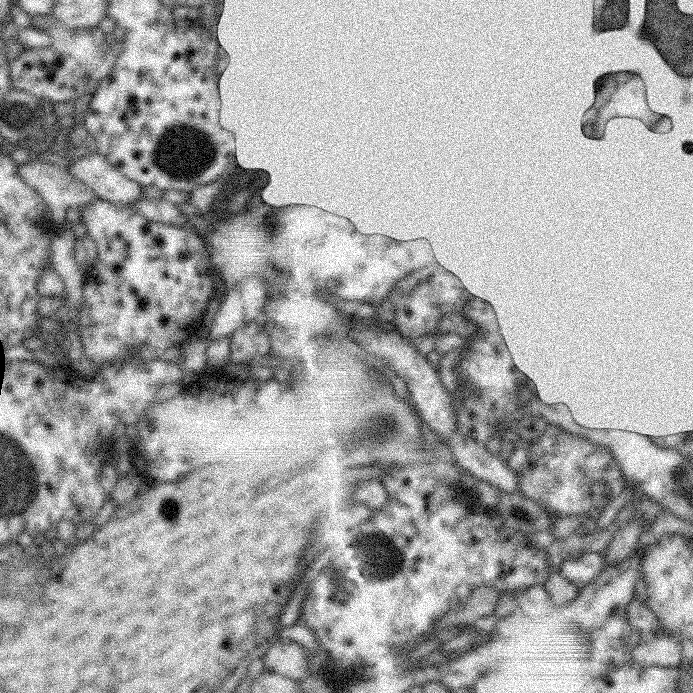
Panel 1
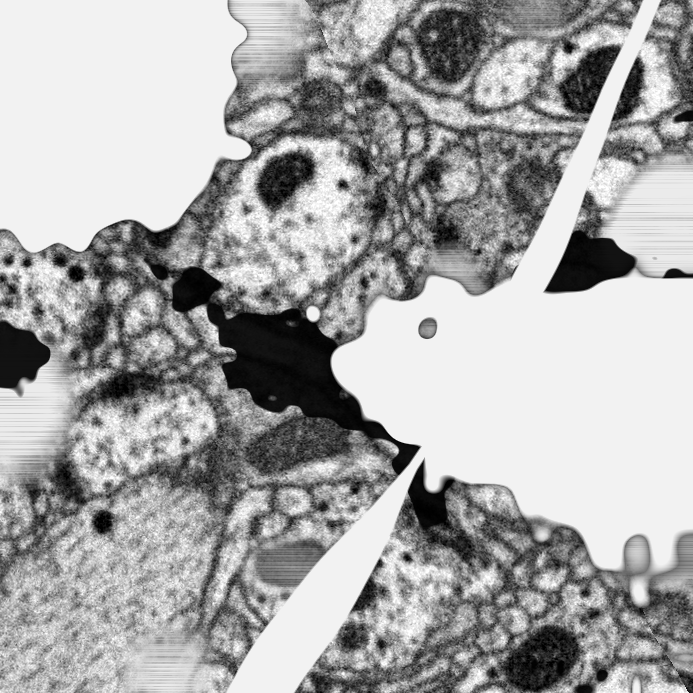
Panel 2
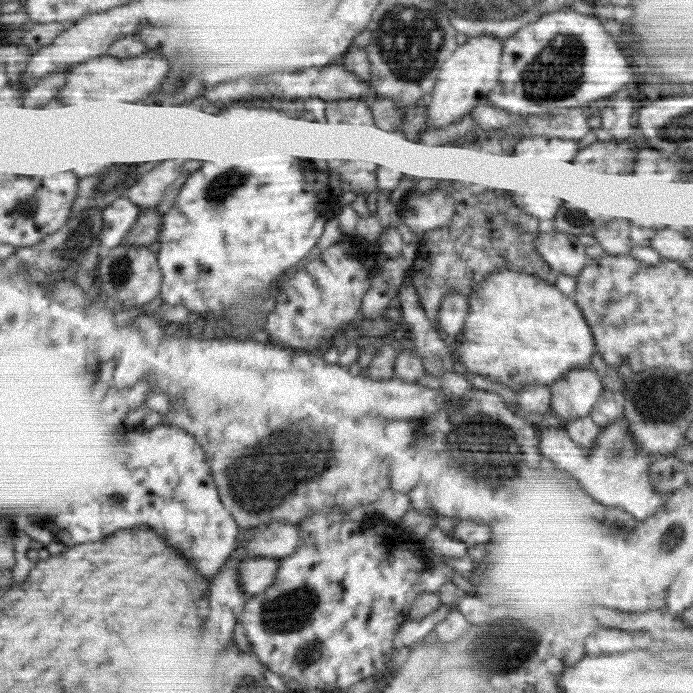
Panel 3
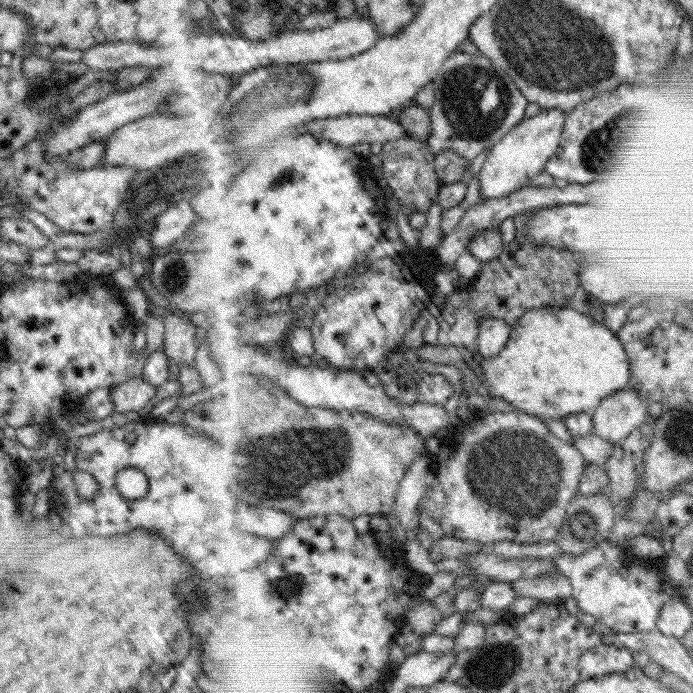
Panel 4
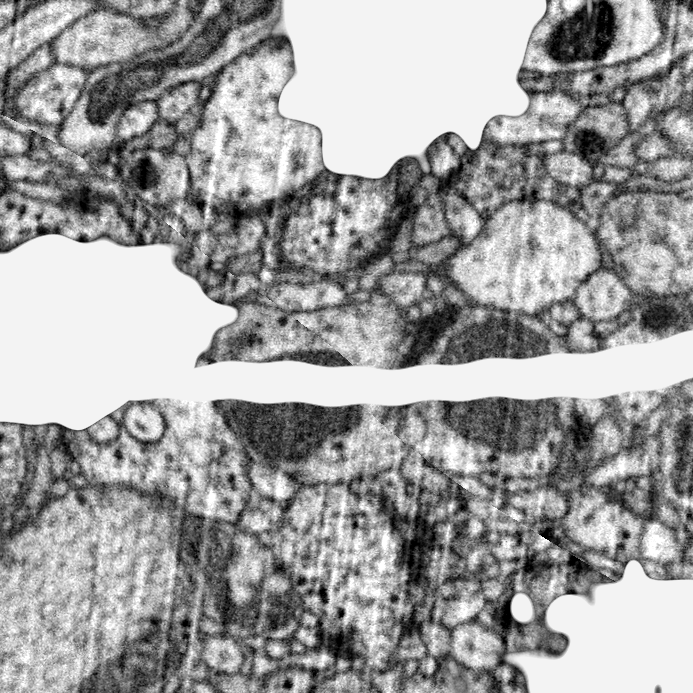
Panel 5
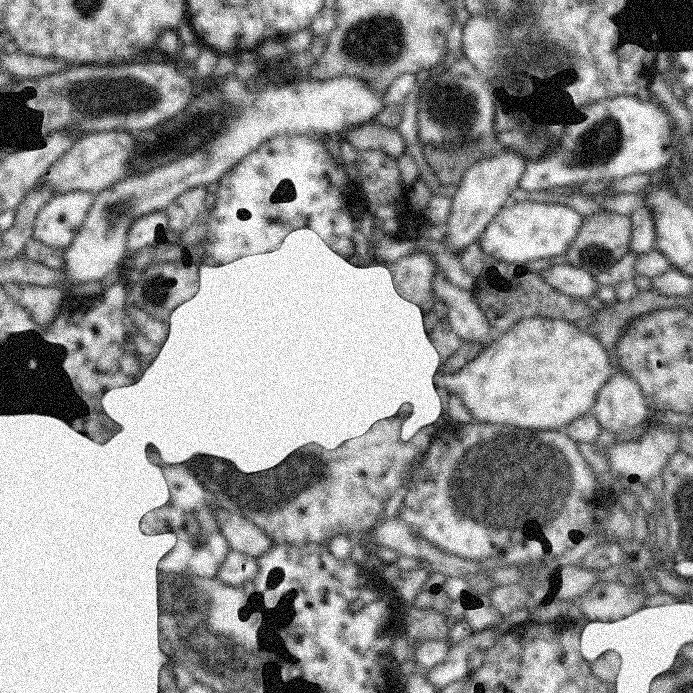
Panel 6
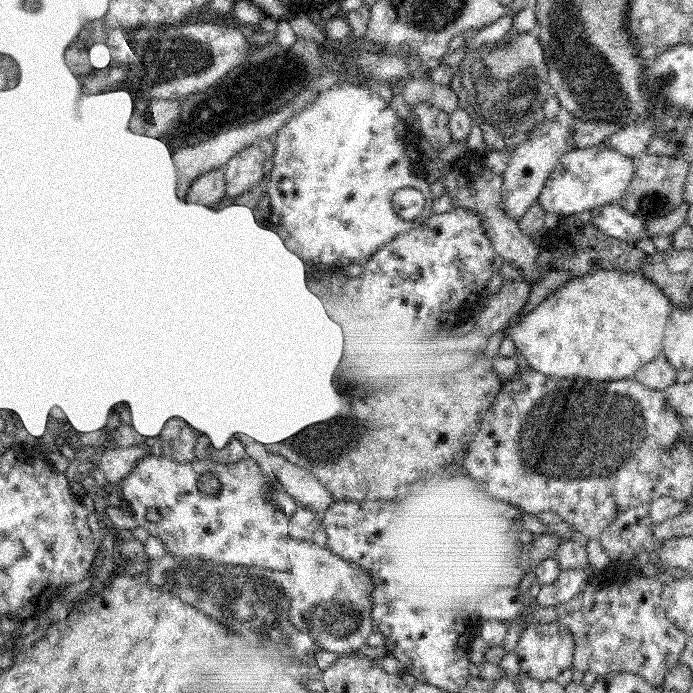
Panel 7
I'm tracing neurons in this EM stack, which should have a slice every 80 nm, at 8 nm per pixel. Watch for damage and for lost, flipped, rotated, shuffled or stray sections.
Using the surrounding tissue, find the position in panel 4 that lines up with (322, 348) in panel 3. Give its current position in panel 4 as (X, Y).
(359, 367)

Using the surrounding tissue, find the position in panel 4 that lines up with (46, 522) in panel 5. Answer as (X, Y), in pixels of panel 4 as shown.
(32, 577)

